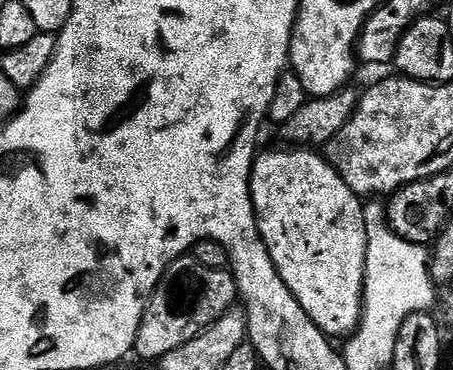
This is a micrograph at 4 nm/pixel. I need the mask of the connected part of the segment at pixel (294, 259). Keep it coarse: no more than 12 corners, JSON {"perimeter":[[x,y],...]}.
{"perimeter":[[258,152],[257,229],[330,339],[364,307],[365,205],[320,152]]}

